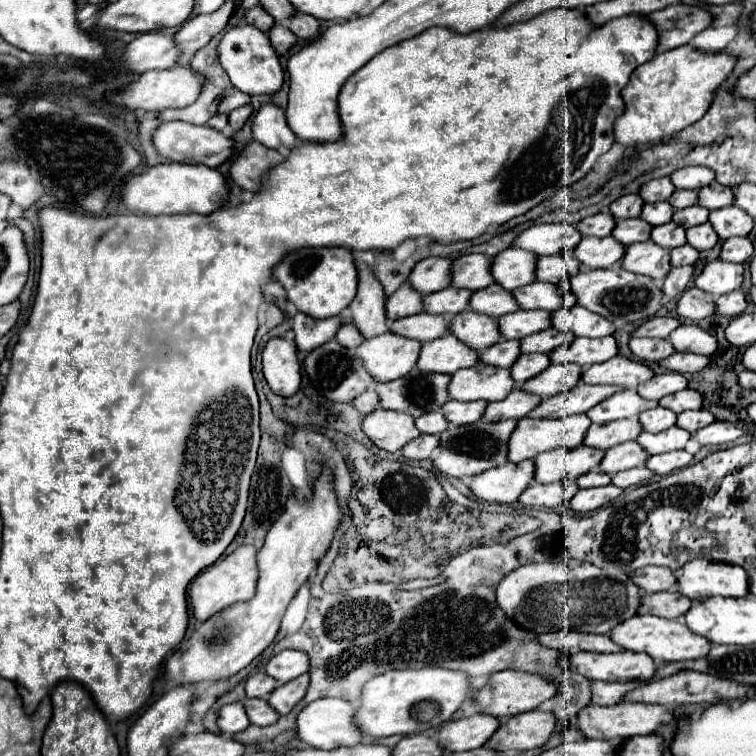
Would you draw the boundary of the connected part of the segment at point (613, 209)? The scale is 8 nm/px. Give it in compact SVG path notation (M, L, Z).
M623 195L617 201L609 205L609 213L615 219L627 219L627 217L639 217L639 209L643 207L643 199L639 195Z

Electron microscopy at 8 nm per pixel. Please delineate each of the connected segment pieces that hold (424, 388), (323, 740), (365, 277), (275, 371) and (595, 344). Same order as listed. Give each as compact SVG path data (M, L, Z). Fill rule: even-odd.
M413 369L401 379L375 387L379 393L379 407L409 413L411 417L441 411L441 405L449 401L447 381L451 381L449 375L427 375Z
M335 697L317 699L299 711L297 737L315 749L335 749L341 745L349 745L349 747L357 745L357 743L361 743L363 733L359 733L359 729L355 729L353 721L351 721L353 713L355 713L355 707L349 701L335 699Z
M357 263L357 269L359 269L359 289L349 309L353 313L353 323L363 335L363 339L371 339L389 331L385 325L385 293L383 285L377 283L367 265Z
M273 337L263 349L263 377L267 385L283 397L297 393L301 385L301 365L293 341Z
M613 337L573 339L571 343L561 345L549 353L553 363L577 363L581 367L603 363L615 355L617 355L617 343Z

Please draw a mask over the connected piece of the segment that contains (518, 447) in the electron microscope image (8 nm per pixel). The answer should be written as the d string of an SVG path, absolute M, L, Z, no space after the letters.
M575 415L565 419L525 417L517 423L515 431L509 437L507 459L511 463L519 463L555 447L577 447L583 441L589 425L591 421L587 415Z

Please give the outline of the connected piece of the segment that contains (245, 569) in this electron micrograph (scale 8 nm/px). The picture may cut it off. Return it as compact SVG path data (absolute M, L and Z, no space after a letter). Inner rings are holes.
M251 545L237 547L231 555L227 555L225 559L201 571L189 585L189 599L191 599L195 619L205 621L233 603L251 599L255 595L255 583L259 577L257 571L259 571L257 569L257 549L251 549Z

